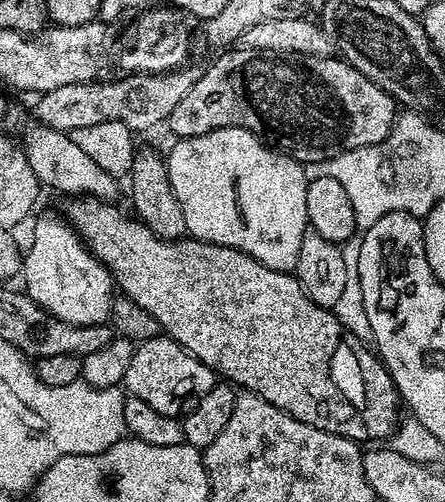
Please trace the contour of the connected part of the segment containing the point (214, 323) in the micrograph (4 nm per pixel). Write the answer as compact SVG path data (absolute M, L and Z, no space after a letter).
M74 197L69 200L70 208L64 212L65 218L71 227L77 231L86 246L100 262L110 271L110 276L114 278L117 290L125 298L136 301L143 309L148 309L152 317L156 317L159 328L170 338L174 339L184 348L191 351L194 356L204 365L211 367L223 380L237 385L239 388L250 391L254 395L264 397L272 405L276 405L286 415L296 417L296 421L304 421L316 429L324 429L328 433L336 433L340 437L353 439L359 445L366 445L369 439L389 440L394 434L399 422L398 407L400 408L400 396L394 387L394 379L388 373L385 363L381 358L376 357L373 350L365 347L363 340L359 336L348 331L336 316L333 310L316 305L306 296L300 281L289 271L277 271L260 261L256 261L239 247L225 247L215 243L203 243L201 239L193 237L183 237L176 240L159 239L156 232L137 218L125 215L118 207L113 207L113 202L99 199L97 197Z

